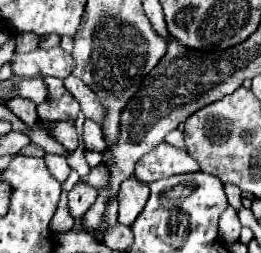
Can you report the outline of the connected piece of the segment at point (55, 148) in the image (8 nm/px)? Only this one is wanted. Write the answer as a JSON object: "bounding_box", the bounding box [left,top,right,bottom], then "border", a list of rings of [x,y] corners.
{"bounding_box":[31,127,70,156],"border":[[[33,127],[33,133],[31,133],[31,142],[42,147],[46,153],[58,154],[67,156],[70,154],[60,143],[57,143],[52,137],[43,133],[41,129],[35,129]]]}

